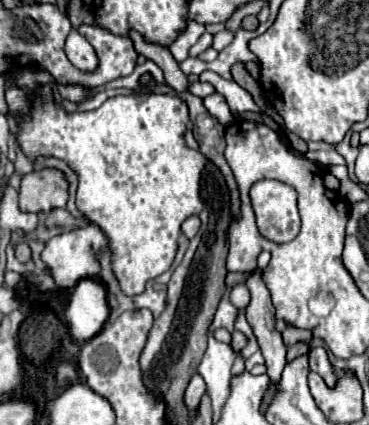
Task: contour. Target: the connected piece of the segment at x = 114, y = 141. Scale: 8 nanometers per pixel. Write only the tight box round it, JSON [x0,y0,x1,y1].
[18,87,206,295]

